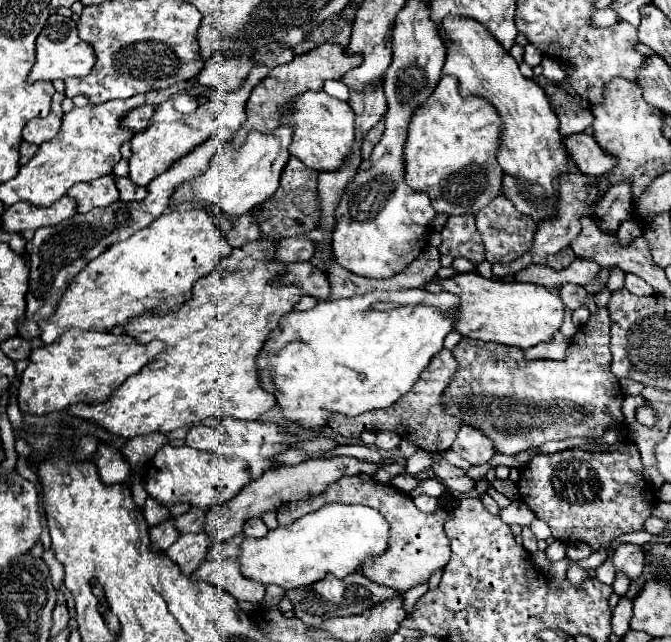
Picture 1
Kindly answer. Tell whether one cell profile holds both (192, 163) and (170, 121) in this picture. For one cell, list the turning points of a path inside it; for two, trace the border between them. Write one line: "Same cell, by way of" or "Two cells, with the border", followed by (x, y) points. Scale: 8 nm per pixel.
Two cells, with the border (155, 178), (164, 173), (164, 171), (167, 171), (178, 159), (184, 158), (184, 155), (193, 151), (194, 147), (199, 146), (206, 139), (215, 135)

